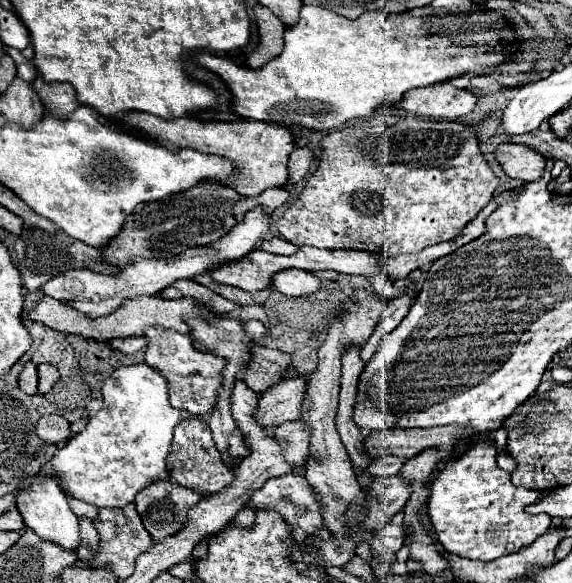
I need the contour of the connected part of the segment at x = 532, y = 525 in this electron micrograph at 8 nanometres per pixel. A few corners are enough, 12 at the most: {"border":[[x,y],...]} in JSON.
{"border":[[469,443],[431,483],[443,547],[493,561],[531,545],[549,515]]}

